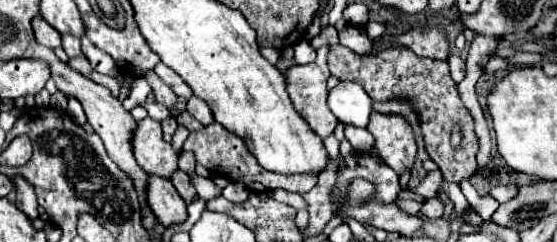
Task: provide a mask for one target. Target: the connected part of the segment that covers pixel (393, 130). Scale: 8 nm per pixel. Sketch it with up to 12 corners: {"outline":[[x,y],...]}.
{"outline":[[373,113],[373,149],[397,175],[413,169],[417,145],[403,117]]}

